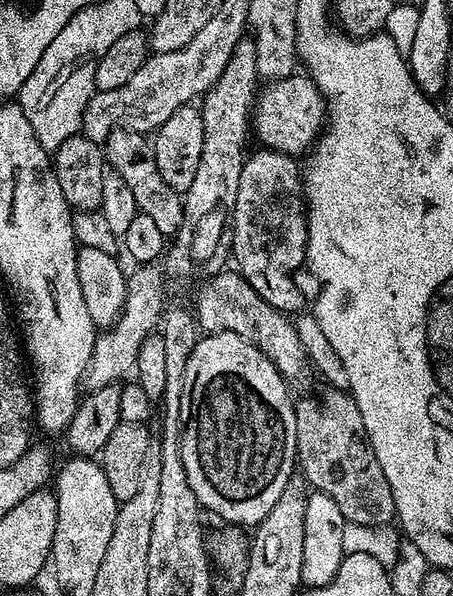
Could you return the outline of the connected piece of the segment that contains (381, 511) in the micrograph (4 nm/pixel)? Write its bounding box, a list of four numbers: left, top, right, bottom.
[295,388,396,526]

